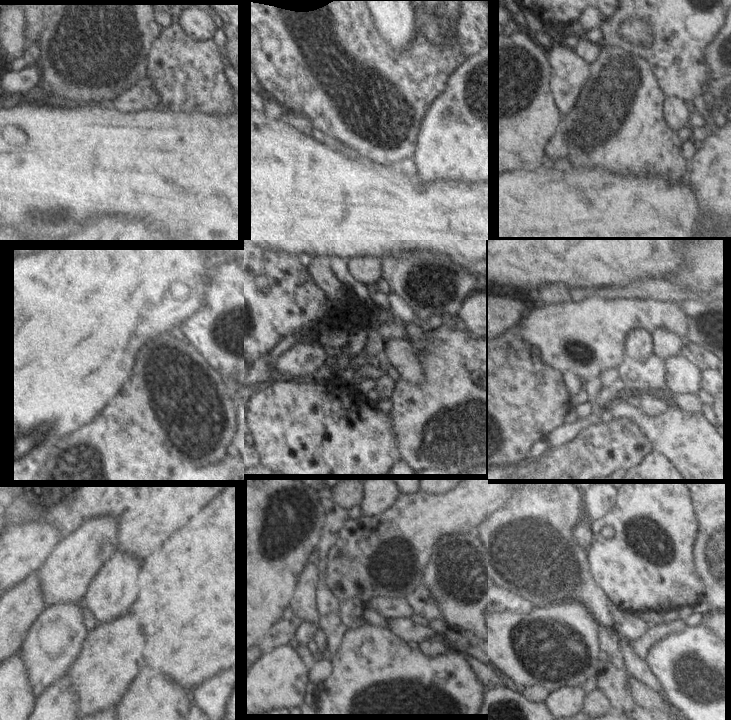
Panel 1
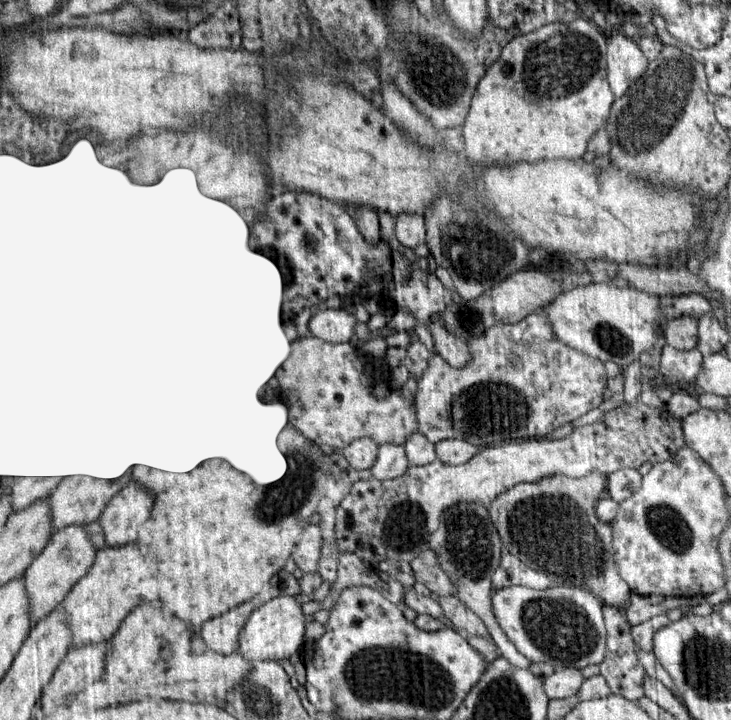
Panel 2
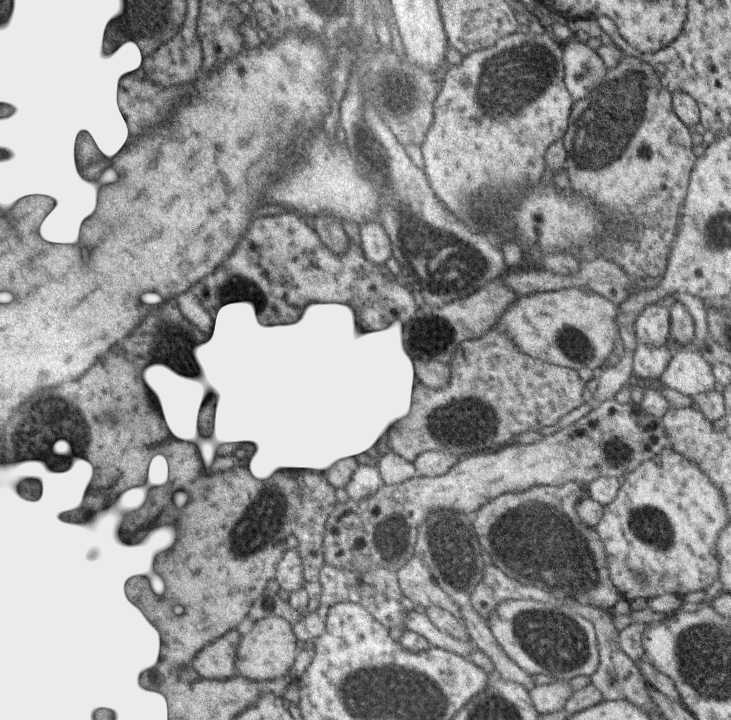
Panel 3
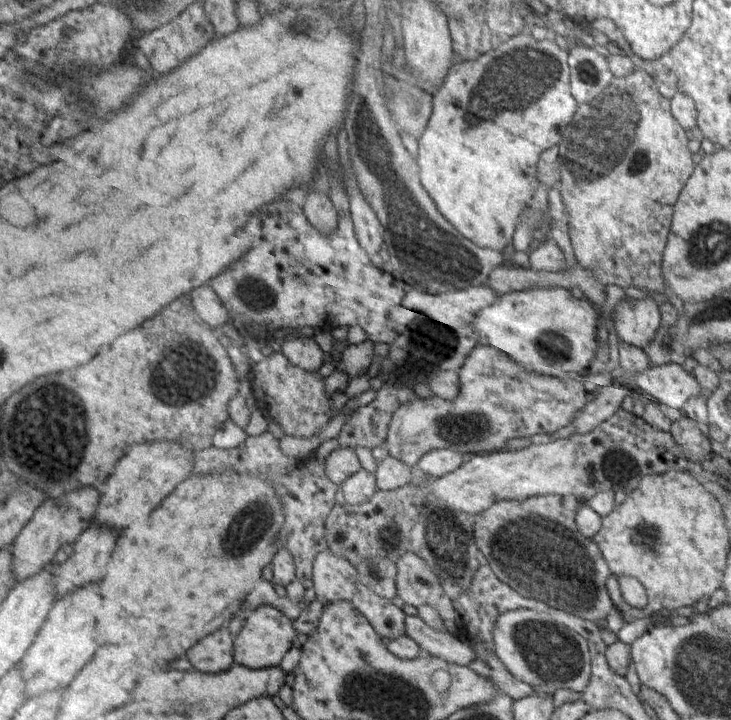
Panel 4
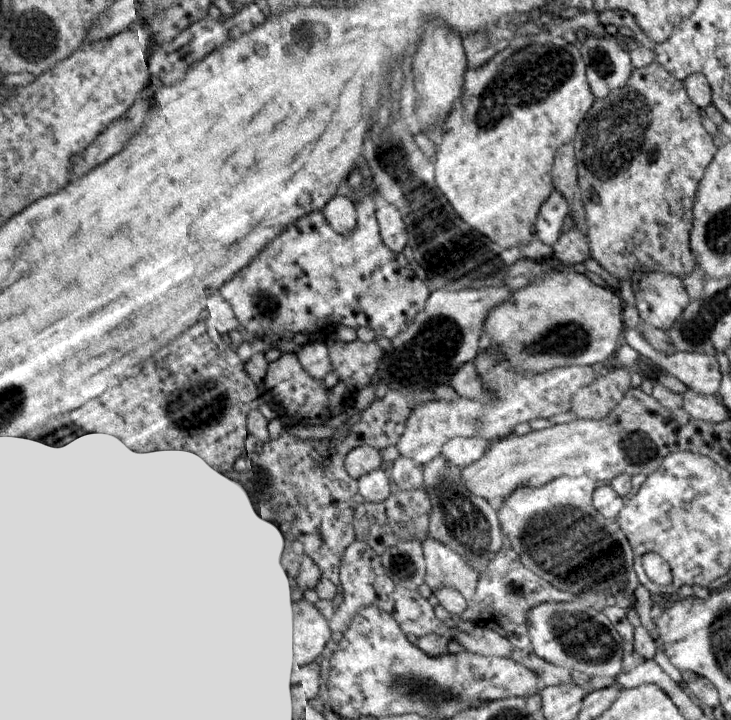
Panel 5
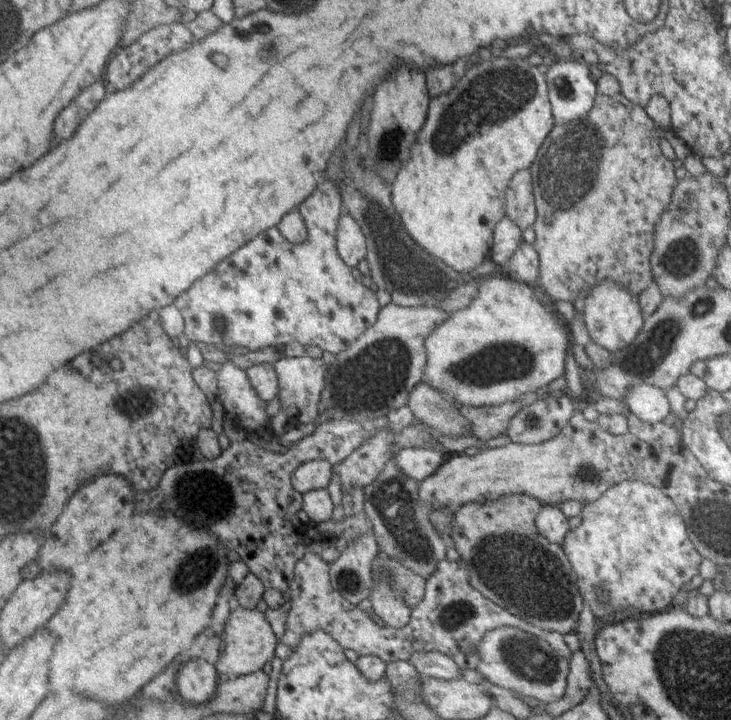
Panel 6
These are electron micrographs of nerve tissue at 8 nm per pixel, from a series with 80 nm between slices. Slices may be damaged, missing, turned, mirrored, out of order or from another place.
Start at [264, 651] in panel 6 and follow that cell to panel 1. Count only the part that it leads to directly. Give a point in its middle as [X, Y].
[279, 680]

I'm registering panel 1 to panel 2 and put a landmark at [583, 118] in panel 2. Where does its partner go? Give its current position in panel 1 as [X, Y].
[534, 136]

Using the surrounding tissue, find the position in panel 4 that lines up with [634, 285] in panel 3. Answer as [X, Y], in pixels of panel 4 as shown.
[624, 289]

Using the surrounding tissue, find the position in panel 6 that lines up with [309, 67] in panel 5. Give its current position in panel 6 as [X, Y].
[268, 80]

